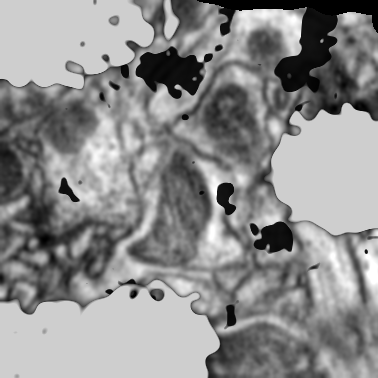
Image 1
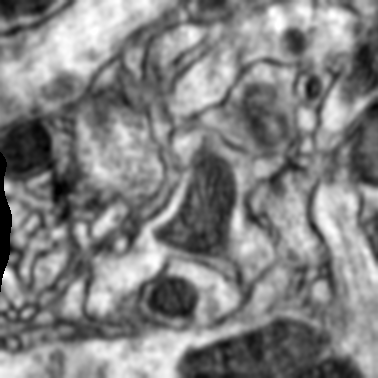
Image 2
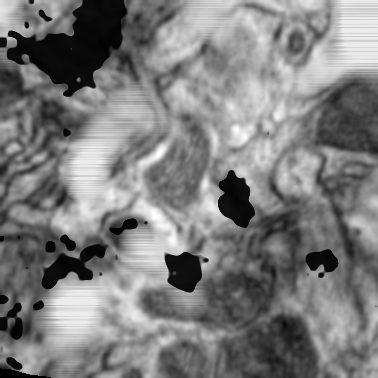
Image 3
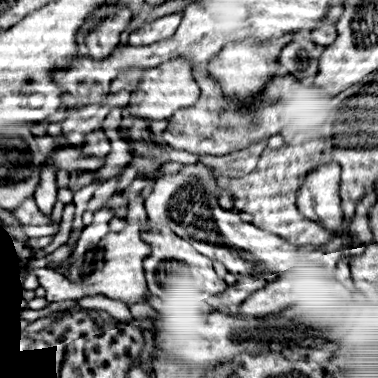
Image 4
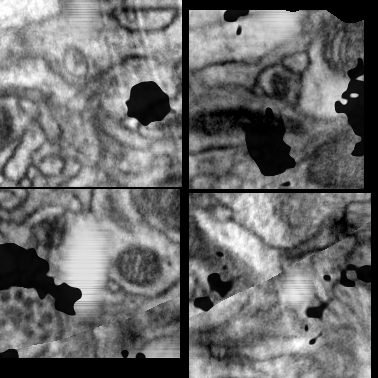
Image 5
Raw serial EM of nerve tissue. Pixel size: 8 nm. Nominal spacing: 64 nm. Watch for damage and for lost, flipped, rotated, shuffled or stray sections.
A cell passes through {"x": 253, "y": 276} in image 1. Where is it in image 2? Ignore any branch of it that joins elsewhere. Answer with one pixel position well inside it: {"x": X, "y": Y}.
{"x": 273, "y": 288}

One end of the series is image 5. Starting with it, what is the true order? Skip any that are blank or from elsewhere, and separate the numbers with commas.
5, 4, 3, 2, 1

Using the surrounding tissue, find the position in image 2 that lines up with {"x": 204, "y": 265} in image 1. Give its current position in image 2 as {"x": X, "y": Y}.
{"x": 226, "y": 253}

